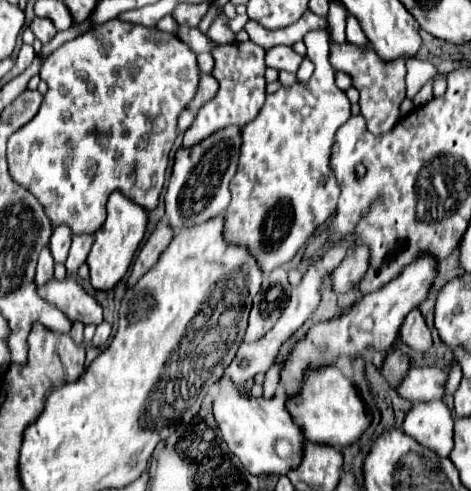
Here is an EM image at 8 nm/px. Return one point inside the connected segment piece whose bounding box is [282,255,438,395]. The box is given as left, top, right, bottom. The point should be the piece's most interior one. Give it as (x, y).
(375, 320)

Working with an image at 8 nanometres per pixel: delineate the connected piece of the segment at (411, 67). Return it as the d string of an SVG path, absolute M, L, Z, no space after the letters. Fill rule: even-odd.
M417 57L406 61L406 95L416 95L425 83L436 77L438 69L429 62L424 62Z

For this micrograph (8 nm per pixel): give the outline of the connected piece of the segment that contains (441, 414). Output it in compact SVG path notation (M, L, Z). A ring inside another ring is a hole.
M428 401L414 403L402 423L402 431L414 437L418 443L436 451L440 457L448 457L454 441L452 441L452 413L444 405L444 401Z

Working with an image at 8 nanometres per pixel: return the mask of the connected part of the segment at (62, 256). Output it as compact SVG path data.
M56 227L50 237L50 251L56 263L64 263L68 257L68 249L72 243L72 231L68 227Z

